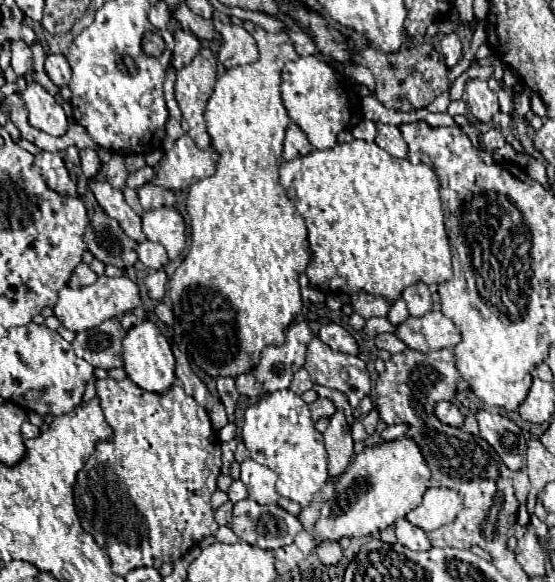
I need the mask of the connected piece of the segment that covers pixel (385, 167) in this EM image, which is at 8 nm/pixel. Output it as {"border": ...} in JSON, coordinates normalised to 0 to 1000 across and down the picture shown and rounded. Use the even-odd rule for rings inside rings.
{"border":[[[634,241],[631,247],[566,258],[555,268],[512,278],[505,285],[505,313],[555,388],[562,443],[551,474],[566,495],[580,502],[613,498],[623,505],[659,502],[710,522],[724,509],[724,498],[746,485],[796,488],[814,478],[811,423],[789,333],[793,316],[775,285],[746,285],[735,275],[706,271],[674,244]]]}

